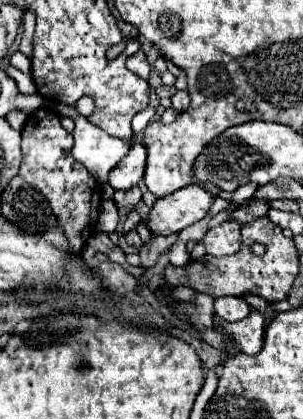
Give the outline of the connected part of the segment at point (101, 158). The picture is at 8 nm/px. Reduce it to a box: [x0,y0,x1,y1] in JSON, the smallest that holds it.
[43,99,132,184]

